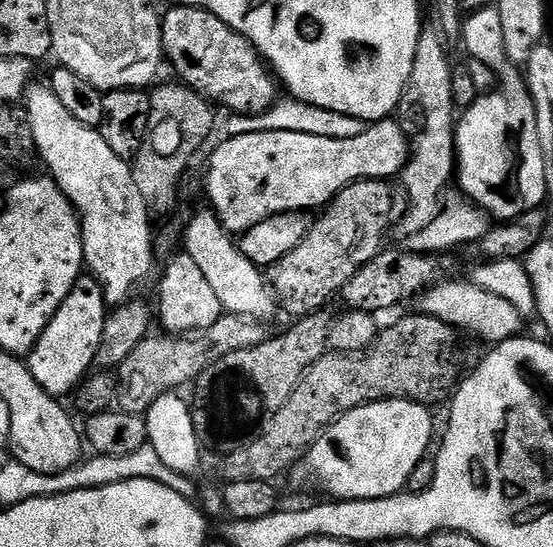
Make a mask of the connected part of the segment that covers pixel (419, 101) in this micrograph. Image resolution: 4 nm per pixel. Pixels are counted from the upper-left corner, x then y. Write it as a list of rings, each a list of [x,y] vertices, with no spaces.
[[[423,31],[422,37],[418,39],[412,74],[396,109],[400,123],[410,138],[410,160],[400,173],[400,181],[406,187],[405,199],[408,201],[408,207],[400,220],[400,228],[402,224],[407,237],[424,230],[438,217],[444,207],[442,191],[449,180],[451,183],[456,172],[456,109],[452,98],[454,68],[450,64],[449,54],[446,53],[447,41],[441,31],[433,31]]]

